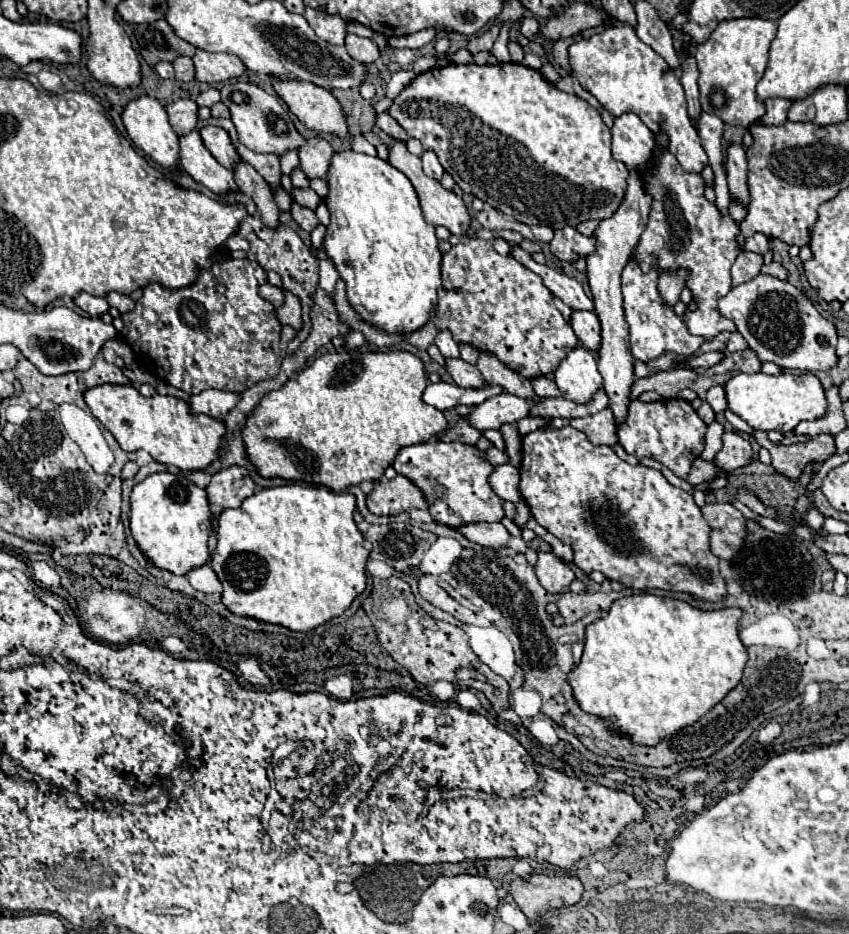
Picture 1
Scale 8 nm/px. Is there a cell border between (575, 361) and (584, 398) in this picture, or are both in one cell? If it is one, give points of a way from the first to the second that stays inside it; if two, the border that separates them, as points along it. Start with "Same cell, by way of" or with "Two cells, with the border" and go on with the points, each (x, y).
Same cell, by way of (582, 385)

